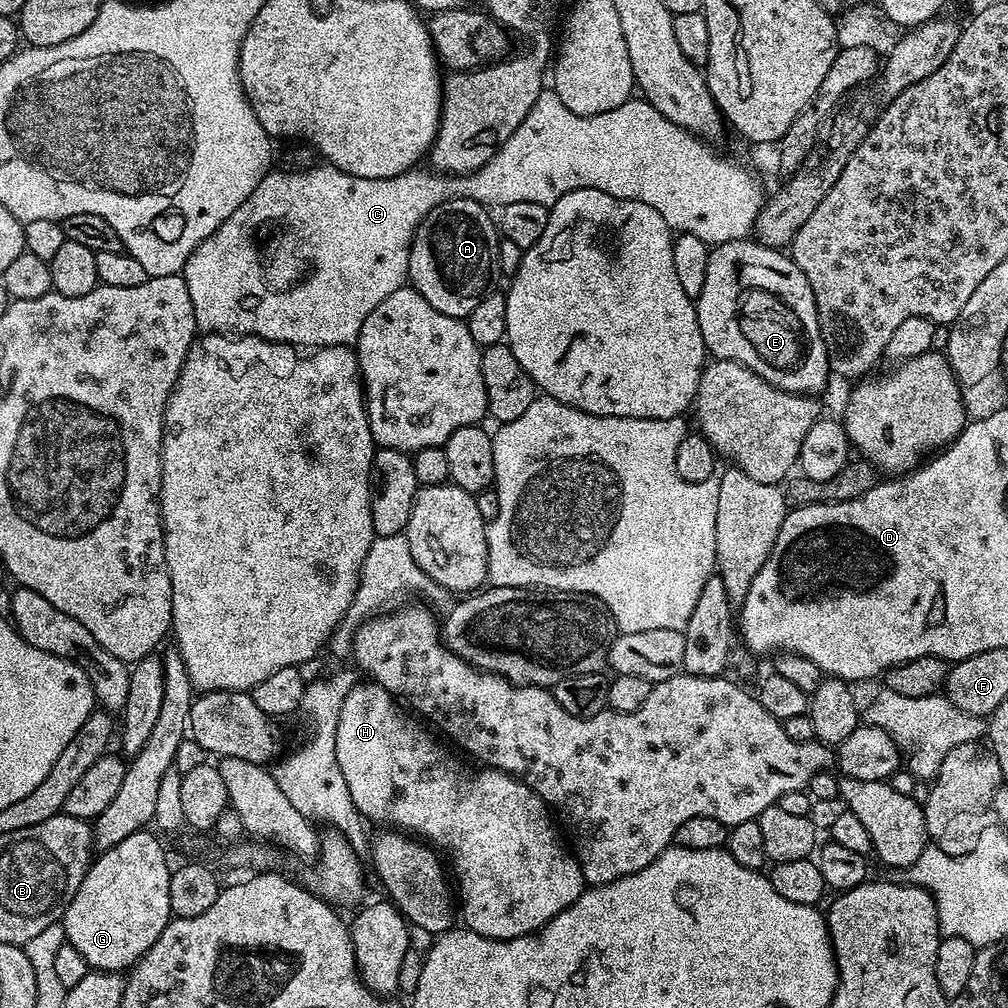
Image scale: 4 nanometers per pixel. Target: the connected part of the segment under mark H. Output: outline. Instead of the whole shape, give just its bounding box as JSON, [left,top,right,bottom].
[334,682,586,940]

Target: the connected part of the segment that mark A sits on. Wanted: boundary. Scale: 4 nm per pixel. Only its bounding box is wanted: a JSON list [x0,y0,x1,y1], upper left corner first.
[408,200,498,318]

